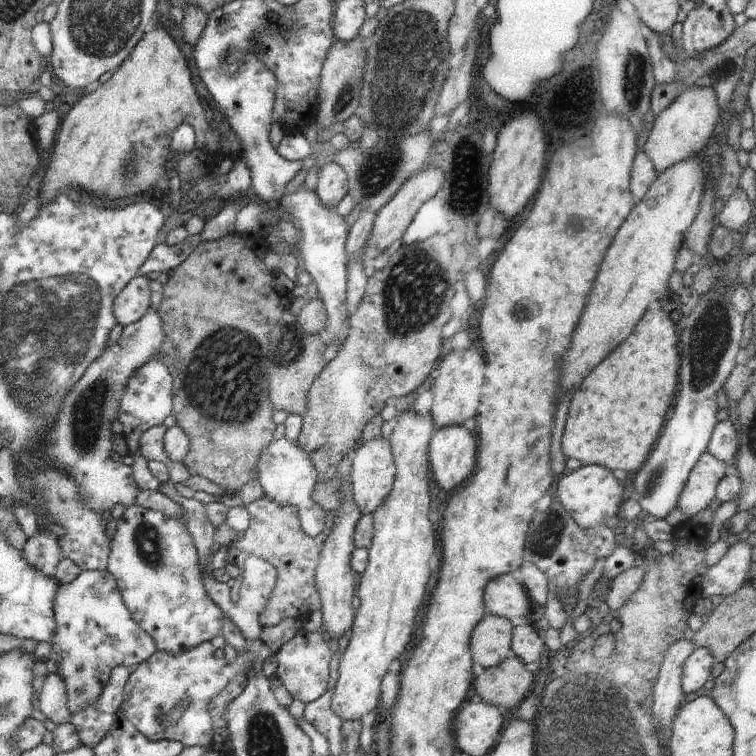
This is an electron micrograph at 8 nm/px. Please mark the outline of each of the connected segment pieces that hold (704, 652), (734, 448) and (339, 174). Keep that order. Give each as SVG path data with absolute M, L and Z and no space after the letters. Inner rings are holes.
M696 649L683 664L681 674L683 691L686 694L698 692L711 678L710 672L714 664L715 660L708 649Z
M719 422L712 431L707 451L716 460L725 462L733 467L739 451L741 437L736 433L734 426L728 422Z
M335 162L325 165L319 173L315 192L321 203L336 210L340 200L349 192L345 170Z

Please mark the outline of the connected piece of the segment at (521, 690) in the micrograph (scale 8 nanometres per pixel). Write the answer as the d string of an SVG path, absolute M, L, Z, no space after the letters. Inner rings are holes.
M514 656L475 676L473 685L482 701L510 711L529 695L533 680L524 662Z

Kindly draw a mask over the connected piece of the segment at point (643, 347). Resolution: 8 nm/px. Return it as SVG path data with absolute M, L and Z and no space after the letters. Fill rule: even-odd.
M648 309L634 325L632 334L604 360L602 366L598 366L582 388L574 392L562 434L562 450L568 459L576 458L582 465L600 465L611 471L637 472L653 449L650 444L658 440L666 412L676 398L681 349L679 328L662 309Z

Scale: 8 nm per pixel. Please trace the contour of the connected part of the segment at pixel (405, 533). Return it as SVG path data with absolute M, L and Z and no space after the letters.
M414 410L406 411L395 419L394 430L390 436L390 444L395 462L393 489L386 500L371 514L374 532L370 548L367 550L368 564L366 570L358 577L356 595L360 598L360 606L355 612L352 634L346 651L341 656L339 678L335 684L331 698L332 710L343 720L361 720L364 715L378 710L380 702L380 685L382 678L389 671L394 659L405 657L406 644L414 632L414 618L424 604L426 584L430 582L430 558L436 550L434 531L436 526L428 517L430 510L429 442L433 437L434 423L431 418L419 418Z

